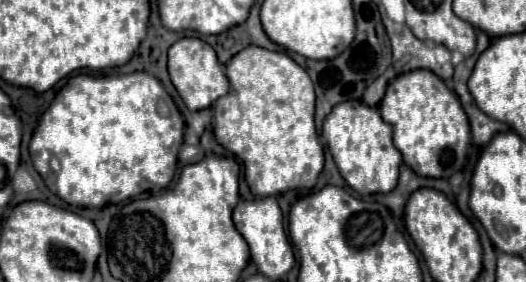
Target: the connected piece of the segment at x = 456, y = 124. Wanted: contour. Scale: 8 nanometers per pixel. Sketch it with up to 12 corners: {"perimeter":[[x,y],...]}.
{"perimeter":[[430,70],[390,82],[382,120],[416,174],[466,164],[470,124]]}

